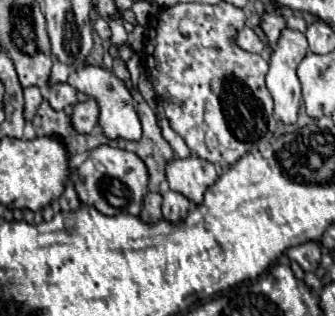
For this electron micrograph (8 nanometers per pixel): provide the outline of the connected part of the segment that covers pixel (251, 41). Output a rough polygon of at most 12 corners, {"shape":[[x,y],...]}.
{"shape":[[252,27],[238,33],[236,43],[244,51],[262,53],[262,39]]}

